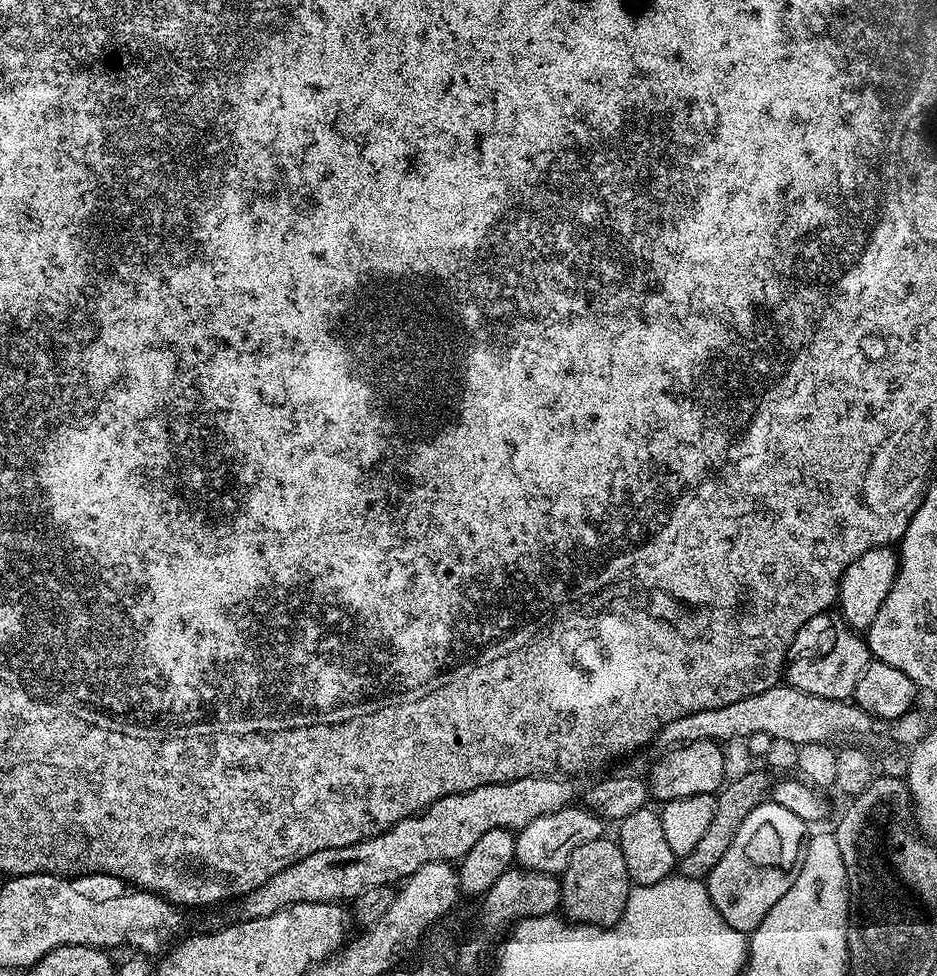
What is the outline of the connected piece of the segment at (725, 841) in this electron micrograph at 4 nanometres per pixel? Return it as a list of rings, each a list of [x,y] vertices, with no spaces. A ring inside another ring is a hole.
[[[767,771],[764,772],[744,772],[741,776],[734,777],[733,780],[731,777],[720,791],[715,793],[714,818],[710,818],[710,826],[706,826],[706,834],[702,834],[702,839],[694,845],[694,850],[690,850],[690,854],[679,857],[679,875],[704,880],[710,874],[710,870],[714,870],[714,866],[722,862],[722,854],[730,850],[730,842],[734,834],[738,834],[738,826],[746,822],[750,810],[754,810],[769,799],[774,780],[773,777],[767,776],[769,775]]]

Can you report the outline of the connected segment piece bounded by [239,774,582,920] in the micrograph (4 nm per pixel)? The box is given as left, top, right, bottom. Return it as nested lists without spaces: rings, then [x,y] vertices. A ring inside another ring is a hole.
[[[564,774],[555,776],[527,776],[518,778],[510,782],[501,784],[491,784],[490,786],[478,786],[474,790],[466,790],[458,794],[450,794],[446,798],[438,798],[423,812],[415,816],[402,818],[394,826],[390,826],[382,834],[366,838],[362,842],[354,842],[350,846],[338,846],[330,850],[318,850],[314,854],[308,854],[298,862],[286,866],[274,878],[262,882],[262,886],[255,888],[253,892],[247,892],[239,901],[239,915],[245,920],[262,918],[282,910],[286,906],[294,906],[302,902],[355,902],[359,896],[366,894],[366,890],[374,890],[378,886],[399,885],[414,874],[426,862],[459,862],[463,860],[465,854],[486,834],[486,830],[498,830],[506,828],[509,830],[519,830],[530,826],[534,818],[542,818],[542,814],[557,812],[569,807],[572,800],[581,795],[582,784],[579,779],[569,778]]]

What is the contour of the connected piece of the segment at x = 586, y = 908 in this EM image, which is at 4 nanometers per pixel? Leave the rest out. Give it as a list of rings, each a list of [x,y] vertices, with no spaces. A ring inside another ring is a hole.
[[[601,838],[594,842],[586,842],[578,846],[574,854],[570,854],[570,862],[566,862],[560,876],[560,889],[564,895],[562,912],[569,921],[582,924],[593,924],[599,928],[611,928],[620,921],[622,910],[626,906],[626,898],[634,885],[626,870],[626,858],[622,858],[622,850],[615,839]]]

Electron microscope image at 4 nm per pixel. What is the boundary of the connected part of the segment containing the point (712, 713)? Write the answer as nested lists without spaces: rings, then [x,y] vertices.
[[[791,686],[767,688],[758,694],[750,694],[730,706],[698,710],[682,718],[674,718],[658,734],[661,749],[676,748],[699,740],[736,740],[755,733],[770,734],[772,738],[786,738],[795,744],[824,743],[834,741],[835,736],[864,736],[868,732],[870,717],[855,702],[848,700],[827,700],[814,694],[806,694]]]

